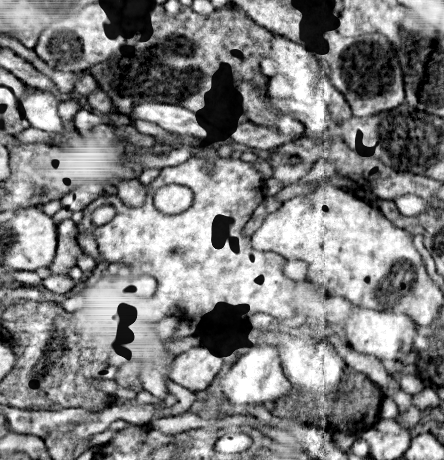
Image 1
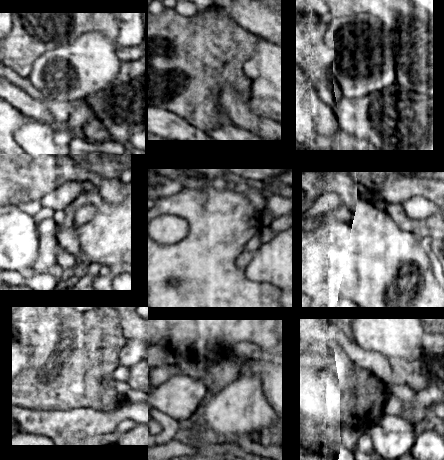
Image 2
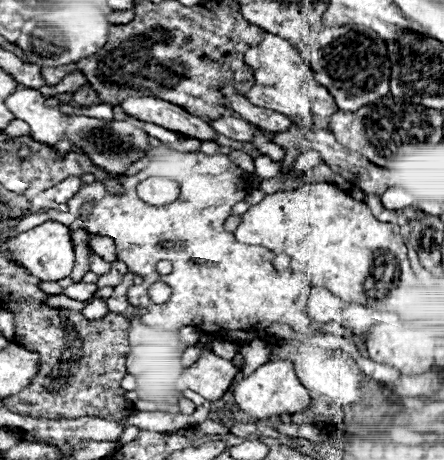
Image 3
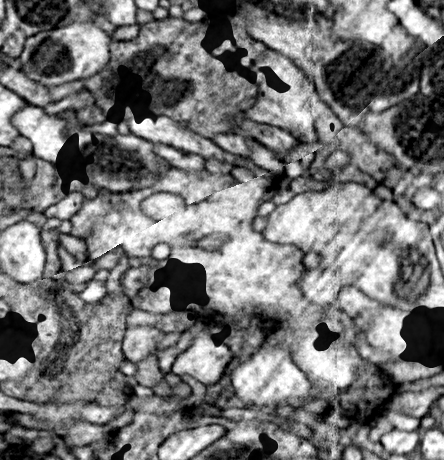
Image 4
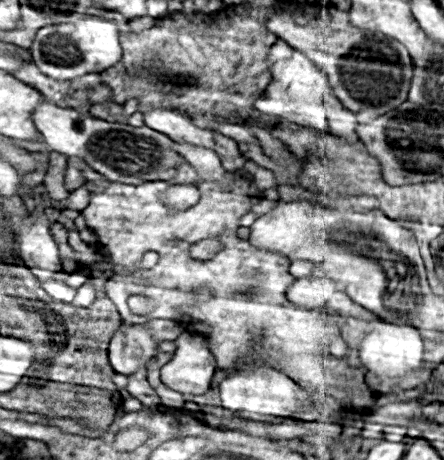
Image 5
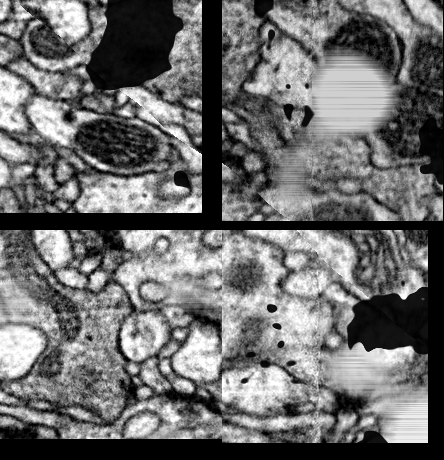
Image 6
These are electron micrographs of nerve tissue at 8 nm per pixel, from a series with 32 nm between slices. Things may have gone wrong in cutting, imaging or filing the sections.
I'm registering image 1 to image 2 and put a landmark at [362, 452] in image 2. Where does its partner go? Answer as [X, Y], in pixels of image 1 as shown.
[357, 456]

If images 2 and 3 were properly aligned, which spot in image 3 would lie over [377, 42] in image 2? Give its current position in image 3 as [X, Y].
[371, 54]

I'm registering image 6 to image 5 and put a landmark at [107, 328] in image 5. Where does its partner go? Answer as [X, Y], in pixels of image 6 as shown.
[118, 315]

